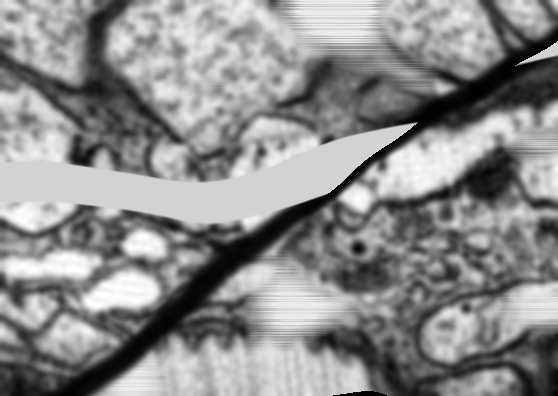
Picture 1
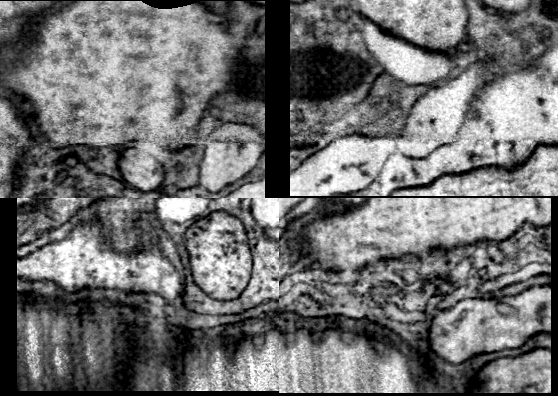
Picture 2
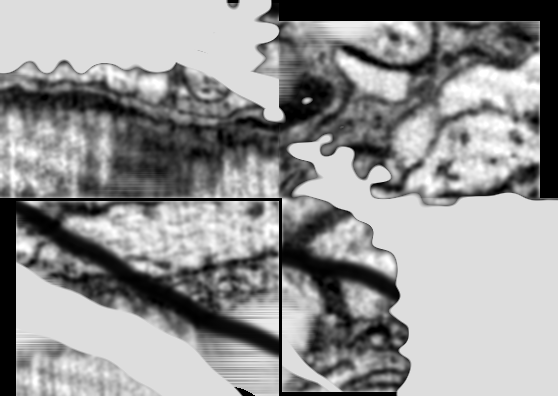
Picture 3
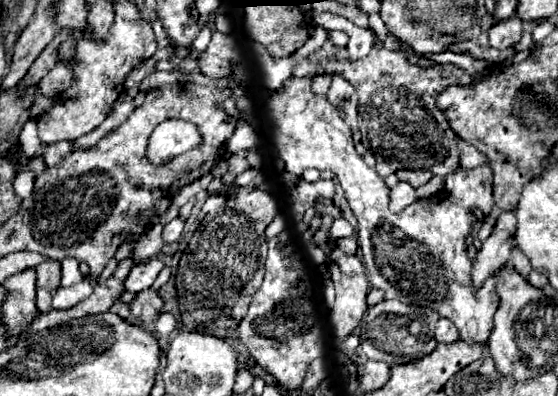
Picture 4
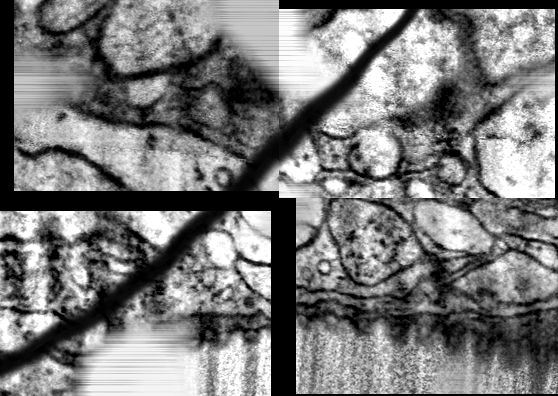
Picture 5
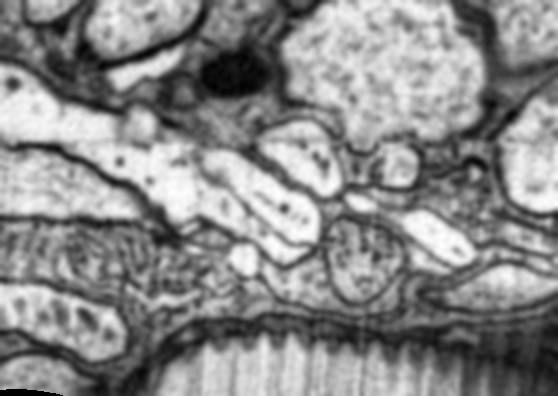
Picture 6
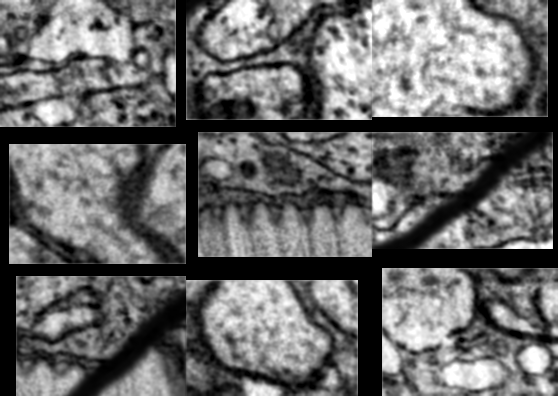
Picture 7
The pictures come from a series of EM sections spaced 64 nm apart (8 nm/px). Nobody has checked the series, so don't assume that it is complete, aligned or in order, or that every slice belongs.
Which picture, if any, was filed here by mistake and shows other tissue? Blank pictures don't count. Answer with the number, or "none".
4

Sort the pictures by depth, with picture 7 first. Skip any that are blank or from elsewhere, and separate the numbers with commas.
7, 1, 5, 6, 2, 3

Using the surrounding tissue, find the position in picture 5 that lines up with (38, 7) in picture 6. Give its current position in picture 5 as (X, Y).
(61, 12)

